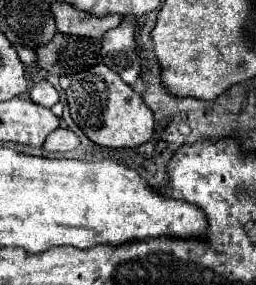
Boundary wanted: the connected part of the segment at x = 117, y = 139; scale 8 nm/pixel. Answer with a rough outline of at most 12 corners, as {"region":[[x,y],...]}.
{"region":[[108,66],[62,76],[72,120],[94,144],[136,148],[152,110]]}

